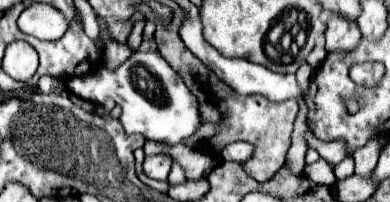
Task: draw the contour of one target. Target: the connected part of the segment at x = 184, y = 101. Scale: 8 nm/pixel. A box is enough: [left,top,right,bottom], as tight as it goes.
[67,51,201,145]

